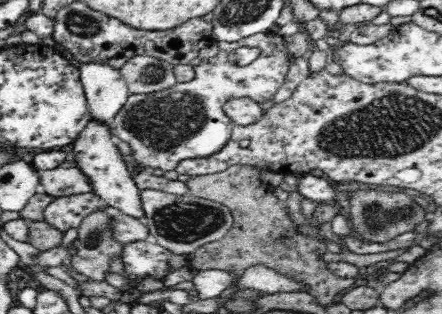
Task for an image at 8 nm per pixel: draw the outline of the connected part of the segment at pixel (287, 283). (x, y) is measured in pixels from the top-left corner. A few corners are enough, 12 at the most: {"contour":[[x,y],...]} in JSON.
{"contour":[[250,266],[237,282],[276,295],[302,283],[266,266]]}

